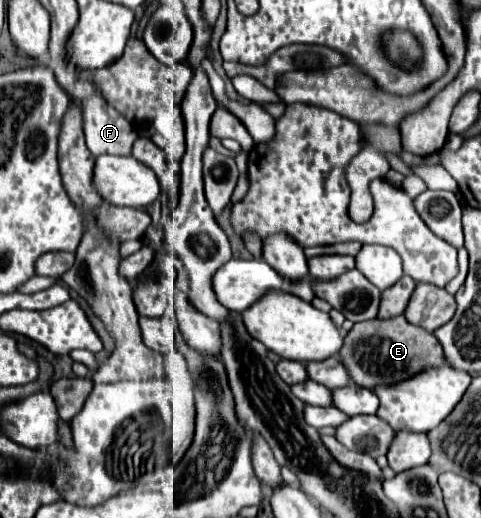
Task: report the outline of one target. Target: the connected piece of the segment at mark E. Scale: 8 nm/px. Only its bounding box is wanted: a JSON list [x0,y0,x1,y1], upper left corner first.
[340,316,444,388]

